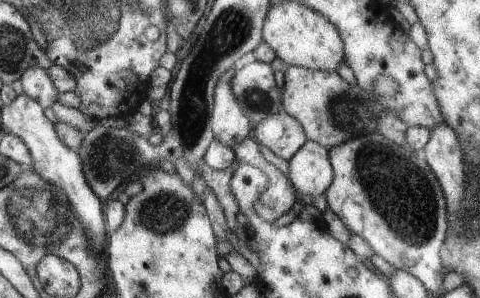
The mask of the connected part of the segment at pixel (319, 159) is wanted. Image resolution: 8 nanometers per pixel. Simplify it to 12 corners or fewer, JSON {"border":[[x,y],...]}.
{"border":[[308,140],[289,161],[303,195],[325,194],[334,179],[329,149]]}

